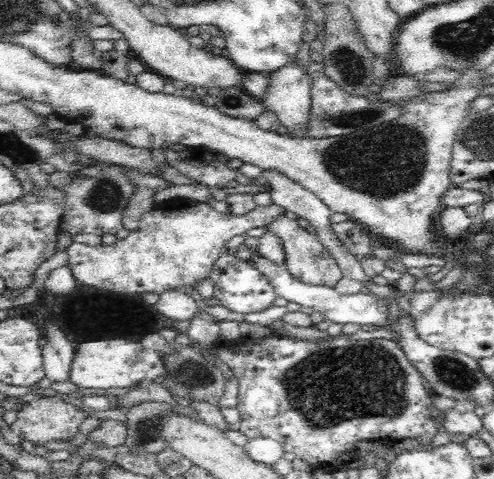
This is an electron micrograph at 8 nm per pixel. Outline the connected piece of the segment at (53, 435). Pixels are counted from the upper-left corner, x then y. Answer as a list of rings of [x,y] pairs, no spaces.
[[[42,397],[18,410],[17,420],[10,428],[21,439],[42,445],[51,440],[72,439],[78,434],[82,421],[88,417],[85,409],[60,398]]]

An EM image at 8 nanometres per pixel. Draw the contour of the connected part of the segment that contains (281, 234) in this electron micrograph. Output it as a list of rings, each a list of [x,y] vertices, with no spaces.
[[[280,215],[269,222],[267,230],[274,233],[282,241],[282,247],[284,247],[284,253],[286,253],[286,268],[294,278],[304,284],[335,288],[337,282],[343,277],[342,271],[332,254],[320,243],[316,234],[301,228],[297,221],[285,215]]]

